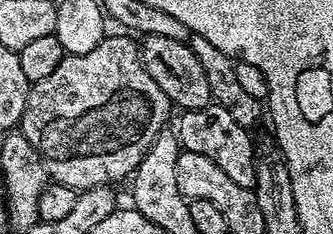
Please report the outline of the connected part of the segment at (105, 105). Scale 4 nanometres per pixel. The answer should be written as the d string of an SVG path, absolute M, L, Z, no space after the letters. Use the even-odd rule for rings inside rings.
M123 33L113 36L105 36L98 44L98 48L93 48L91 52L85 54L65 54L62 64L58 64L58 68L54 68L54 72L50 76L46 76L46 80L38 80L31 83L28 91L28 99L26 100L26 108L23 116L20 117L19 133L26 136L26 140L30 140L30 144L34 144L34 148L39 152L40 158L44 162L44 169L48 172L48 177L53 182L61 182L63 186L68 186L77 192L89 190L95 186L106 186L116 184L119 178L127 179L135 174L138 164L146 156L146 152L150 148L150 144L160 134L161 130L169 125L168 109L170 103L165 92L154 82L153 76L143 66L143 60L140 58L140 46L136 42L132 43L130 39Z

